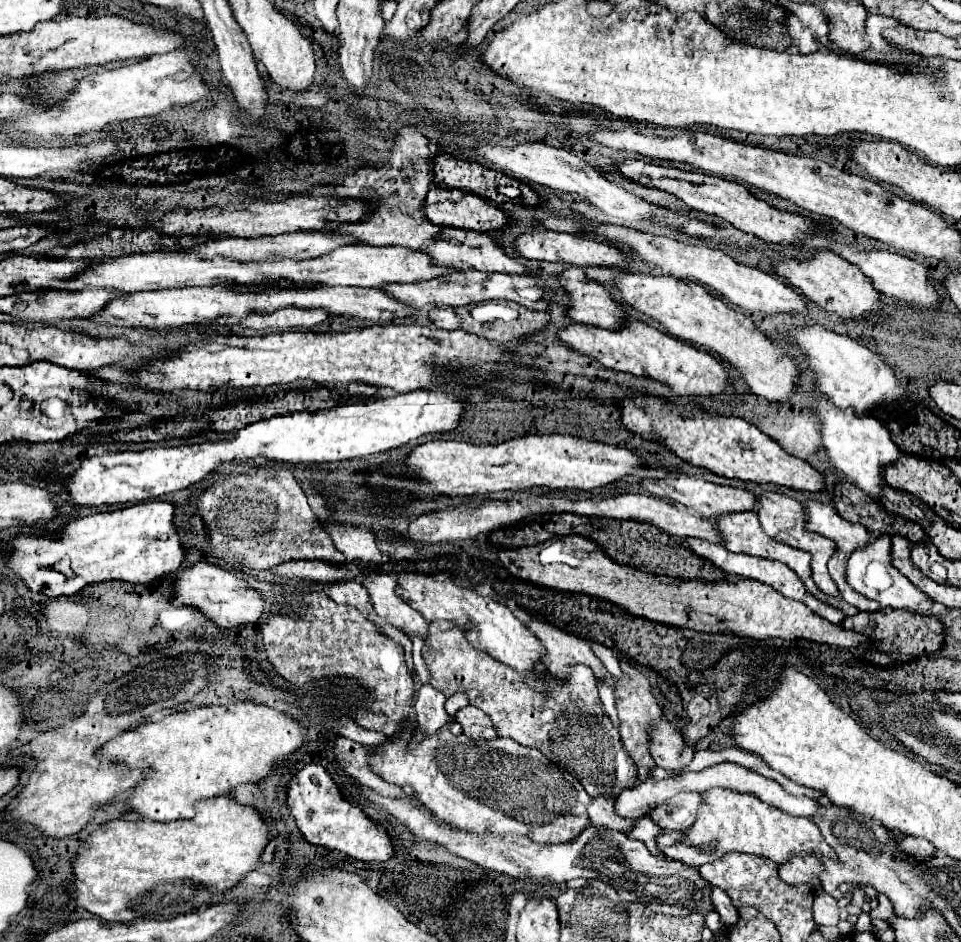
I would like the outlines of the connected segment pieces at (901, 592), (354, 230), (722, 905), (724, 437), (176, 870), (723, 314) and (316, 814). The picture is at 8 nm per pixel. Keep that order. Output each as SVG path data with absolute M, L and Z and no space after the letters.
M882 535L870 541L870 545L860 547L852 553L852 557L848 559L848 567L846 567L846 581L848 585L858 591L860 595L878 601L882 607L892 607L892 609L908 609L908 611L916 611L922 615L928 615L932 609L932 601L918 591L902 573L896 571L896 567L890 561L890 549L892 549L892 541L890 535Z
M404 127L398 133L394 149L388 153L388 163L380 169L364 167L352 175L346 175L336 185L338 197L360 199L370 205L372 213L360 223L338 225L338 233L352 233L362 243L368 245L406 245L406 247L424 247L430 239L438 237L442 231L438 225L430 223L422 213L422 203L426 193L434 185L434 171L430 165L428 141L418 127Z
M710 885L710 899L712 899L712 905L714 905L714 909L720 915L720 919L722 919L724 925L732 925L738 919L736 907L732 905L730 897L722 889Z
M634 395L634 399L624 401L620 407L620 417L628 431L642 435L644 439L664 441L666 447L674 451L680 459L696 467L710 469L716 475L760 485L762 483L782 485L806 493L824 491L824 475L820 471L816 471L808 461L788 455L774 439L770 439L756 425L750 425L744 419L716 417L712 413L702 411L700 407L692 407L692 417L682 419L676 413L676 405L660 397L644 397L644 395Z
M228 797L202 799L194 805L196 817L192 819L170 823L116 819L102 823L100 829L90 833L78 847L76 859L72 863L72 871L76 875L74 881L76 905L90 911L92 915L98 915L102 921L108 923L130 923L138 917L166 919L172 915L188 913L192 909L190 905L192 897L200 893L200 889L192 885L192 879L216 879L216 881L226 879L236 885L240 877L254 869L268 843L264 819L252 807L238 805Z
M616 271L616 289L620 289L622 299L632 305L636 311L660 321L666 331L682 341L688 341L692 345L702 345L706 351L722 357L734 371L738 371L744 381L750 385L752 393L764 397L770 403L790 403L790 397L800 381L800 371L796 361L786 355L782 349L778 349L770 337L766 337L752 321L746 317L742 311L734 311L728 303L724 303L720 297L710 295L700 283L686 281L686 279L676 279L672 275L640 275L640 273L620 273Z
M316 763L304 765L292 777L286 789L286 805L300 833L312 845L320 845L326 849L338 849L362 861L388 861L390 857L394 857L392 841L388 839L384 827L370 821L356 805L348 803L340 795L336 783L332 781L332 777L326 773L322 765L316 765Z

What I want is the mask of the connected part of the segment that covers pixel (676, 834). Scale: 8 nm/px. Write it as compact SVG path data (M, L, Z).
M664 831L664 833L658 837L658 849L664 849L664 847L672 845L672 843L676 843L678 839L680 839L680 841L684 839L682 831Z

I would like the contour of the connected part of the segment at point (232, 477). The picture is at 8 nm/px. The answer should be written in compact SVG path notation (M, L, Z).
M250 469L244 473L230 473L228 477L222 477L222 481L206 487L198 495L196 505L206 525L212 549L248 569L264 571L290 559L318 559L336 565L346 563L344 555L332 547L330 535L316 525L306 495L290 471Z

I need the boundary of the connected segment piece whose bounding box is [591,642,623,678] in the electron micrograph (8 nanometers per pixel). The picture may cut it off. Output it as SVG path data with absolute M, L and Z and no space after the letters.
M596 642L591 643L591 648L595 655L603 662L606 669L616 678L623 675L620 669L616 652L605 645Z

